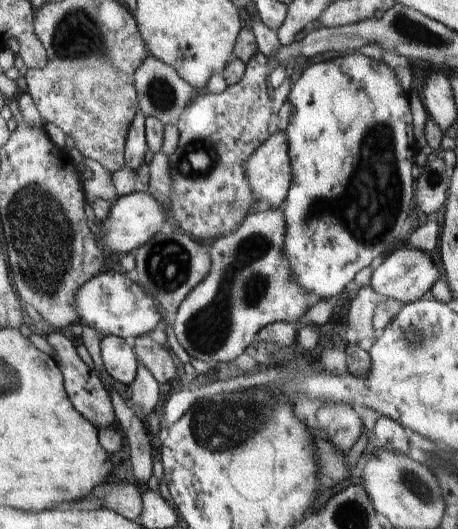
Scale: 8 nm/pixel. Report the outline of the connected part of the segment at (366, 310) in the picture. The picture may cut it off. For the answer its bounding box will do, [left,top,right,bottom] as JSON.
[348,285,382,339]

